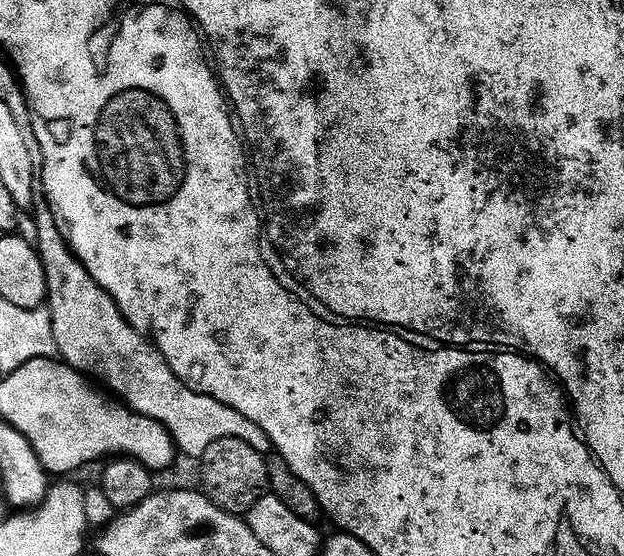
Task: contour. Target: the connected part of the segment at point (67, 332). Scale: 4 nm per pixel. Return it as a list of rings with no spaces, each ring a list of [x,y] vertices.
[[[39,201],[36,205],[33,222],[33,239],[45,269],[45,306],[51,314],[53,341],[62,362],[88,377],[94,377],[132,411],[163,423],[182,454],[184,451],[192,457],[201,456],[213,441],[221,441],[221,437],[237,437],[264,453],[272,450],[261,425],[253,425],[253,421],[237,413],[237,409],[229,409],[229,405],[221,405],[221,401],[189,389],[177,378],[150,338],[120,313],[113,297],[93,281],[78,257],[71,252],[64,232],[46,202]]]

